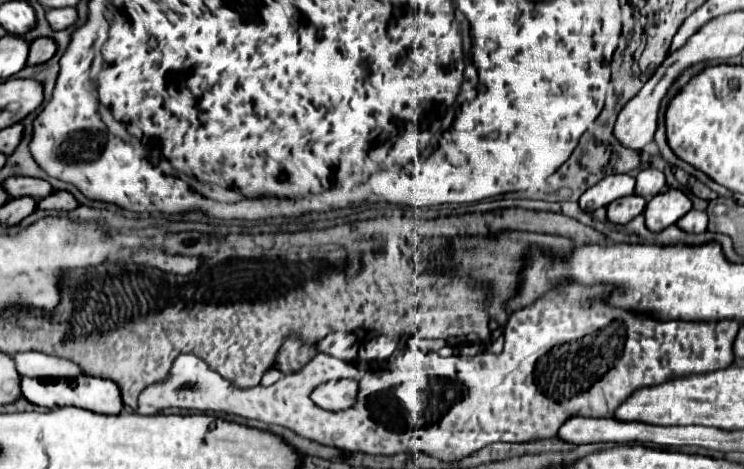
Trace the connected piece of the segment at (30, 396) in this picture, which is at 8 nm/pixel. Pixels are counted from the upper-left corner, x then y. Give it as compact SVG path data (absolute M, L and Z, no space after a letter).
M78 375L74 379L54 379L54 381L52 379L20 377L20 383L22 383L22 395L30 403L42 405L42 407L48 407L48 409L74 405L74 407L80 407L80 409L96 411L96 413L120 413L122 411L122 399L120 399L118 385L110 379L88 377L88 375Z

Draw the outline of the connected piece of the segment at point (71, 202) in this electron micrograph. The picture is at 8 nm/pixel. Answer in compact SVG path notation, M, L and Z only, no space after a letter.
M54 191L52 195L44 197L38 201L40 209L56 209L56 211L72 211L78 207L78 201L74 199L74 195L70 191Z

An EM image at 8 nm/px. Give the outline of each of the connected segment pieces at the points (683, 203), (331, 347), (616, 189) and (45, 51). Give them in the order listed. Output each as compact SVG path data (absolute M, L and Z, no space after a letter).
M666 189L658 193L644 209L646 227L650 231L662 231L668 225L676 223L692 209L690 197L680 189Z
M344 332L330 333L317 344L318 352L340 357L347 362L356 360L358 348L357 337L353 333Z
M608 175L594 187L590 187L582 197L580 197L580 207L584 211L594 211L602 205L612 203L618 197L626 197L634 193L634 177L632 175Z
M40 37L34 39L30 43L30 55L28 55L28 65L38 65L38 63L46 63L48 59L52 59L52 55L56 53L56 41L50 37Z

